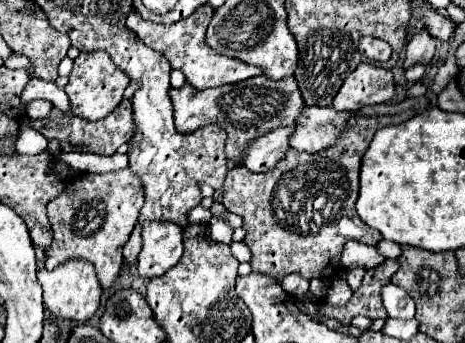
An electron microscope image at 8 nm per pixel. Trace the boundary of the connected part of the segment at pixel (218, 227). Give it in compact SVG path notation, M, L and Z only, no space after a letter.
M211 218L209 220L209 228L211 228L211 238L215 240L215 242L221 242L221 244L229 244L231 242L231 234L233 234L233 228L227 224L227 222L223 222L221 218Z

